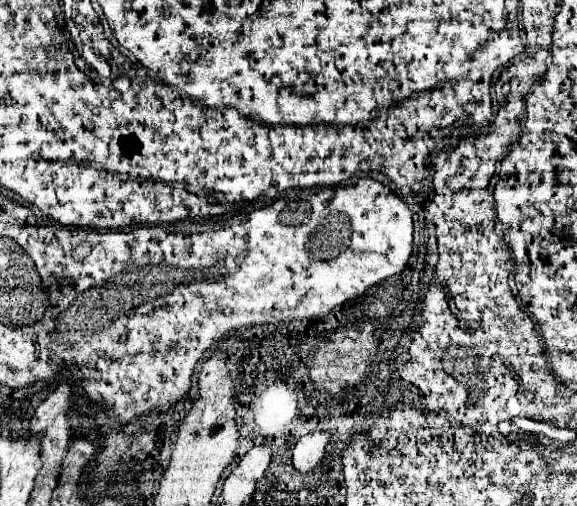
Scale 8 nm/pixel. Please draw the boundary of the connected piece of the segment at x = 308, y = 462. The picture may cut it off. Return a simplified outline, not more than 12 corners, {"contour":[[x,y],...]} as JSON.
{"contour":[[329,433],[303,435],[293,449],[295,469],[321,465]]}

